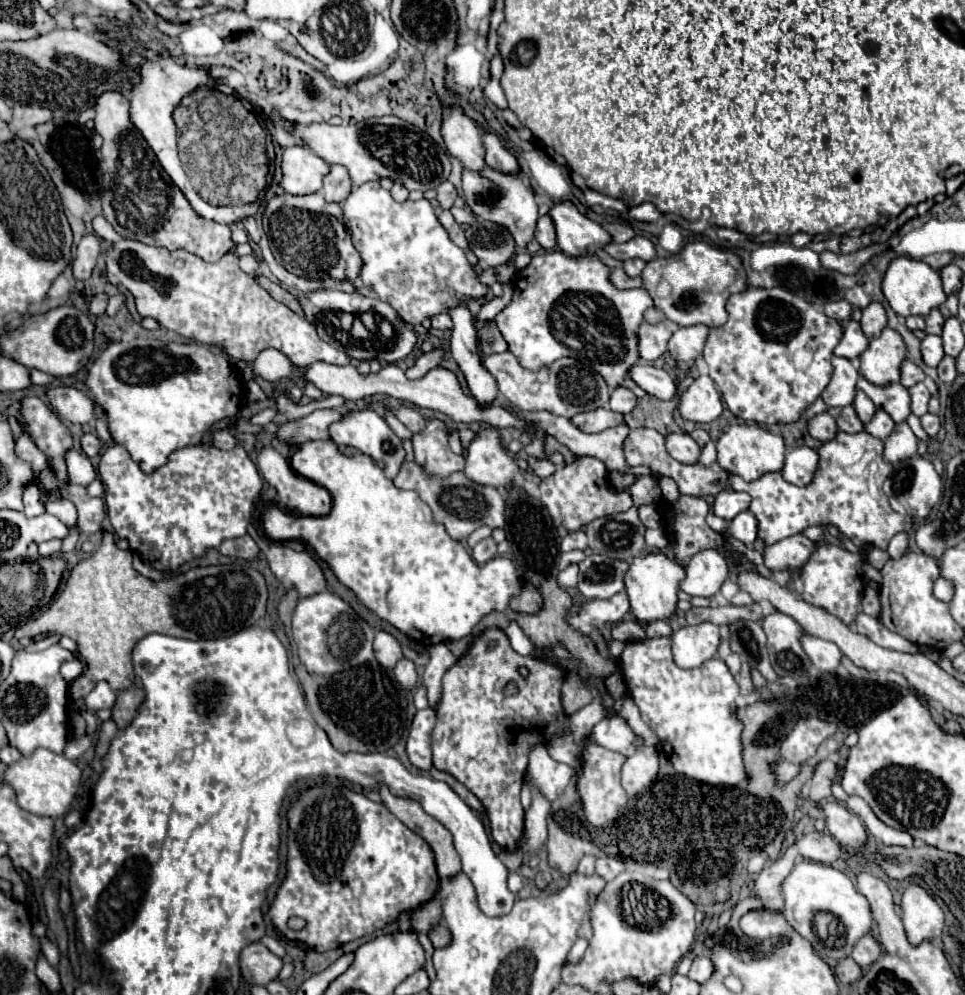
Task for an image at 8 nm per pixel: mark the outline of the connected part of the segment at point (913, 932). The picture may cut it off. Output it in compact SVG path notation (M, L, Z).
M911 883L901 901L903 925L911 945L919 945L921 941L931 941L941 937L945 917L937 901L917 883Z

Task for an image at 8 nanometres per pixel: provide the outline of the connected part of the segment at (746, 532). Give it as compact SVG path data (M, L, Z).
M743 511L729 521L729 533L745 545L751 545L757 539L757 532L758 522L751 511Z

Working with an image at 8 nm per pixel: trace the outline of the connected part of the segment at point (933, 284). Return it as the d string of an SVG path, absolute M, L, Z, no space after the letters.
M897 257L891 261L891 265L883 277L883 293L885 293L891 309L903 317L909 317L909 315L927 317L931 309L939 307L947 299L943 285L941 285L939 271L935 271L927 263L923 263L919 259L911 259L911 257Z

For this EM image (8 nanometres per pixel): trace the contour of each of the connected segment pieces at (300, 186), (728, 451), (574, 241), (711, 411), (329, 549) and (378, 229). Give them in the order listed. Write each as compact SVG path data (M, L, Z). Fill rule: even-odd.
M295 145L283 151L281 161L281 187L289 195L309 195L323 187L323 177L329 173L329 165L305 145Z
M733 425L717 441L717 463L721 469L743 477L745 481L755 481L765 473L781 471L785 463L785 443L781 435L775 435L759 425Z
M569 201L557 203L549 215L557 229L557 247L571 257L587 255L595 247L605 247L605 243L613 241L599 223L589 221Z
M699 375L695 383L679 395L679 413L695 423L715 421L723 411L721 393L709 375Z
M309 441L297 447L289 465L297 475L325 487L331 493L333 511L325 517L297 517L277 505L271 505L263 519L267 535L275 541L303 539L325 563L329 563L337 579L349 587L367 609L411 639L417 639L423 645L463 639L485 615L493 611L507 613L509 599L521 593L523 577L511 559L495 557L485 565L477 565L467 549L459 541L451 539L441 523L435 523L429 505L421 501L415 491L397 489L393 481L385 477L383 469L367 455L357 453L353 457L345 457L333 441ZM353 571L401 571L401 575L353 575Z
M369 181L355 187L345 199L343 221L363 259L363 285L389 303L409 325L419 325L459 303L483 299L489 293L465 253L449 239L427 199L397 203L379 181Z

